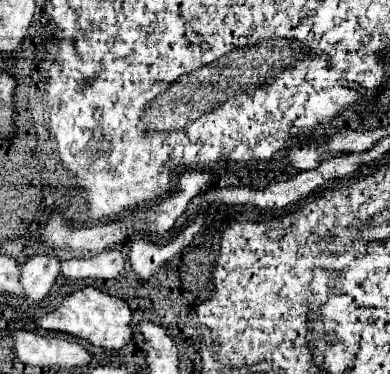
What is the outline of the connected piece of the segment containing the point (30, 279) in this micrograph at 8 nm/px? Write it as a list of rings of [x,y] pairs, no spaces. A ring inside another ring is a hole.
[[[42,252],[22,266],[22,286],[26,292],[26,298],[30,302],[38,302],[44,296],[48,296],[56,276],[60,274],[60,256],[58,252]]]

